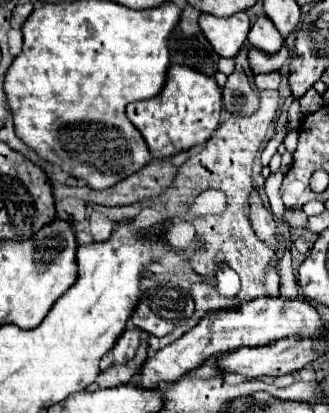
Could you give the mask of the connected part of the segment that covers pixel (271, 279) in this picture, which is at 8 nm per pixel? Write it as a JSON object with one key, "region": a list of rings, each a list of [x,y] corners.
{"region":[[[274,259],[274,265],[266,273],[266,289],[268,289],[268,295],[270,297],[278,297],[280,295],[280,291],[278,291],[278,271],[276,271],[276,265],[278,265],[278,261]]]}

